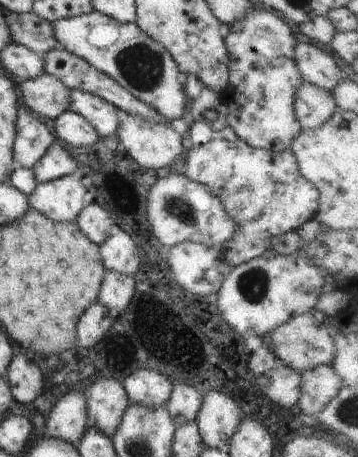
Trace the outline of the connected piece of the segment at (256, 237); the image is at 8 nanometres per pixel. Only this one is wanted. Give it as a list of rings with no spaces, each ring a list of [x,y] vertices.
[[[238,137],[233,141],[212,139],[184,152],[182,174],[204,185],[219,199],[235,226],[236,232],[231,239],[216,249],[231,269],[271,249],[267,246],[269,239],[297,232],[304,223],[316,217],[319,192],[301,175],[291,149],[273,152],[254,148]]]

